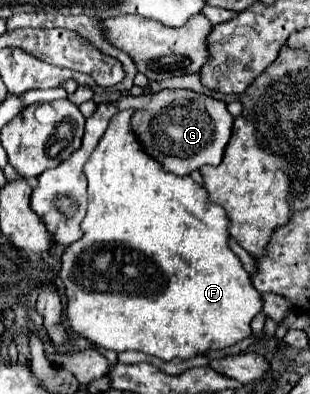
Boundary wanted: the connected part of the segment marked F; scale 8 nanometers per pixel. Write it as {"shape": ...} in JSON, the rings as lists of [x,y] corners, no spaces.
{"shape":[[[130,110],[118,112],[110,124],[108,130],[104,132],[104,136],[100,138],[98,146],[94,148],[92,156],[88,158],[88,164],[84,164],[84,174],[88,178],[88,212],[86,218],[82,220],[82,230],[84,230],[84,238],[80,242],[74,242],[74,246],[68,246],[64,256],[62,256],[62,272],[60,278],[64,282],[64,290],[66,290],[66,320],[72,326],[74,332],[78,332],[82,338],[90,340],[96,346],[102,346],[106,350],[114,350],[114,352],[126,352],[126,350],[140,350],[144,354],[156,356],[164,362],[170,362],[174,358],[180,360],[190,360],[198,354],[206,354],[210,350],[226,350],[228,346],[234,346],[238,340],[244,340],[250,336],[250,322],[262,312],[262,296],[258,294],[258,290],[254,290],[248,272],[242,268],[240,258],[230,250],[228,240],[230,240],[230,218],[226,218],[226,212],[222,210],[222,206],[214,206],[210,202],[206,202],[206,190],[198,184],[194,184],[194,180],[190,176],[176,176],[176,174],[168,174],[160,168],[160,164],[152,158],[148,158],[138,140],[132,134],[130,128]]]}

